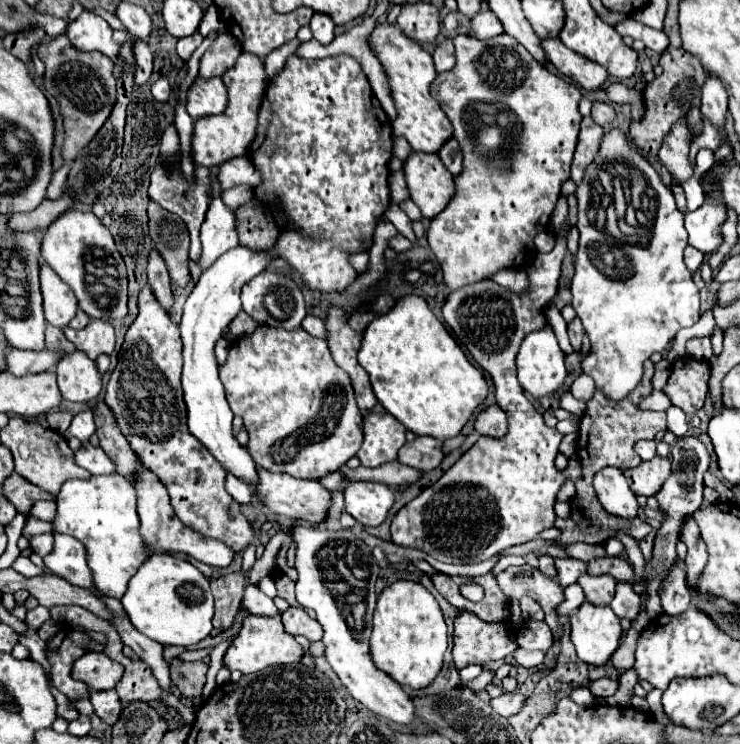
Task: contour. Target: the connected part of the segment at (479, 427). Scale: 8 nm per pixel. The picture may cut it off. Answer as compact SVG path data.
M492 405L488 407L486 411L482 411L476 419L476 431L480 435L486 435L486 437L504 437L506 435L506 429L508 429L508 423L506 423L506 415L500 407Z

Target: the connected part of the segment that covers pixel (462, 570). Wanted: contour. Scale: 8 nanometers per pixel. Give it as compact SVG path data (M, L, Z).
M501 551L490 559L485 560L481 563L467 563L462 565L452 565L440 562L434 559L432 556L427 555L426 561L429 562L436 570L441 573L446 573L452 576L460 575L467 577L475 577L484 575L492 570L492 568L497 564L499 558L505 553L505 551Z

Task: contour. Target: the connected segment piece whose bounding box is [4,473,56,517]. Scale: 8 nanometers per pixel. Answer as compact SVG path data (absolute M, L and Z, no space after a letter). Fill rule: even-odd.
M18 473L10 475L10 479L6 479L4 491L6 491L6 499L10 499L16 505L18 513L22 513L26 517L30 515L30 509L36 501L40 501L40 499L52 499L54 501L56 499L54 495L42 491L40 487L26 483L26 479L22 479Z

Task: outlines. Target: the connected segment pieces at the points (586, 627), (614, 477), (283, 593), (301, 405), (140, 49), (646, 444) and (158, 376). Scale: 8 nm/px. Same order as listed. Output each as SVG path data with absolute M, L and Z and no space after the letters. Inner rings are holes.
M584 601L578 613L572 615L570 623L570 639L578 657L588 665L606 665L612 653L618 649L622 637L620 619L614 615L614 611L608 605L598 607Z
M606 467L606 469L598 471L598 475L594 477L594 489L598 493L602 507L610 515L616 515L622 519L638 517L636 495L628 487L622 471L618 471L614 467Z
M280 575L280 577L276 577L276 587L278 587L278 595L282 597L282 599L286 599L290 605L298 604L298 601L294 599L294 583L286 577L286 575Z
M258 327L252 335L246 335L246 337L240 337L236 341L230 343L230 349L228 349L228 359L224 365L218 367L220 369L220 381L224 383L224 389L226 389L226 399L230 403L230 409L234 415L240 415L244 419L244 427L248 431L248 453L252 455L252 459L256 461L258 467L264 467L266 471L270 473L288 473L296 479L322 479L334 471L338 471L348 459L352 459L360 445L362 445L362 413L356 405L356 399L354 399L354 391L352 391L352 383L350 383L350 377L346 375L346 371L342 371L330 351L328 351L328 345L324 339L318 339L318 337L310 337L304 329L292 329L292 331L286 331L286 329L280 329L280 327Z
M134 41L136 51L134 51L134 59L136 59L136 83L146 83L152 75L152 53L144 47L148 47L146 43Z
M638 441L638 443L634 445L634 451L638 453L638 457L640 457L642 461L652 459L652 457L656 455L656 441Z
M144 285L140 289L140 297L138 297L138 317L136 321L130 325L122 351L118 355L118 365L116 371L112 371L110 381L106 385L106 405L112 411L122 435L128 439L132 451L136 453L136 457L164 483L164 487L168 489L170 495L170 503L176 511L176 515L180 517L180 521L218 541L224 541L228 547L232 547L236 553L244 551L252 539L254 539L254 529L252 523L242 515L240 505L226 493L224 489L224 481L226 481L226 469L210 455L210 451L206 451L206 447L202 447L202 443L198 443L198 439L194 439L194 435L190 435L188 427L186 427L186 405L182 399L182 387L180 387L180 373L182 373L182 339L180 339L180 329L178 325L170 319L170 315L166 313L166 309L158 303L158 299L154 297L152 289L148 285Z

